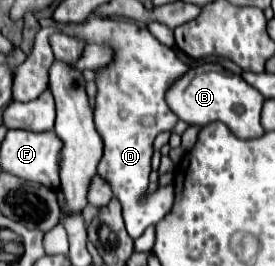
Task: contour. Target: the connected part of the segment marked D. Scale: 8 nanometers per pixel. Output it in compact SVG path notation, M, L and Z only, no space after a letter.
M105 17L89 19L87 23L59 25L49 19L47 25L81 37L89 43L107 43L115 51L111 65L99 69L97 79L97 105L95 105L95 127L105 143L105 153L99 163L99 175L113 187L119 203L123 205L123 219L127 233L137 239L149 225L157 225L173 209L175 189L161 187L149 193L149 173L153 141L163 131L173 131L177 125L177 115L169 109L165 95L171 85L181 79L189 67L177 59L171 47L161 45L147 29L137 27L127 21L111 21Z

